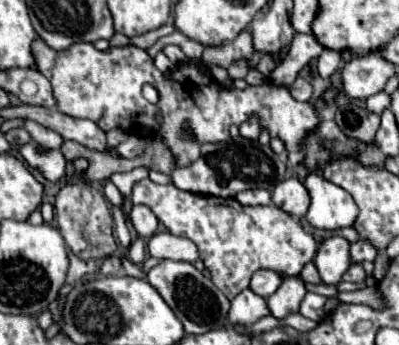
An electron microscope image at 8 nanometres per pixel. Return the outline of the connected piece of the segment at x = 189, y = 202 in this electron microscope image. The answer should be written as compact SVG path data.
M150 179L134 183L132 203L150 207L170 233L192 239L198 245L200 259L212 273L214 285L228 299L234 299L248 287L254 271L272 269L292 277L316 255L314 237L308 235L292 215L286 215L276 205L244 207L236 199L194 195L174 185L158 185Z

